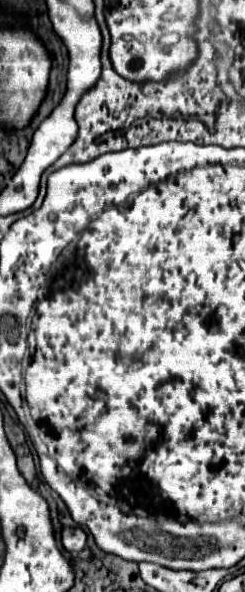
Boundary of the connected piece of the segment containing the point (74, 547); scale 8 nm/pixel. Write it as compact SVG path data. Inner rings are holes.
M79 526L63 527L61 530L61 544L72 555L78 555L86 547L86 533Z

